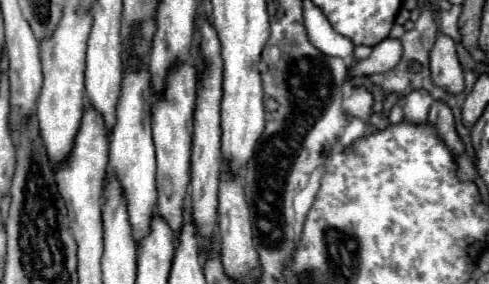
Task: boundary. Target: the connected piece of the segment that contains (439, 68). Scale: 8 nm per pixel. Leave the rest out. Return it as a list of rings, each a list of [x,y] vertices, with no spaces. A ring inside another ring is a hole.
[[[437,32],[437,40],[431,50],[431,78],[437,86],[441,86],[453,94],[463,92],[463,88],[465,88],[463,68],[457,60],[455,42],[441,32]]]

